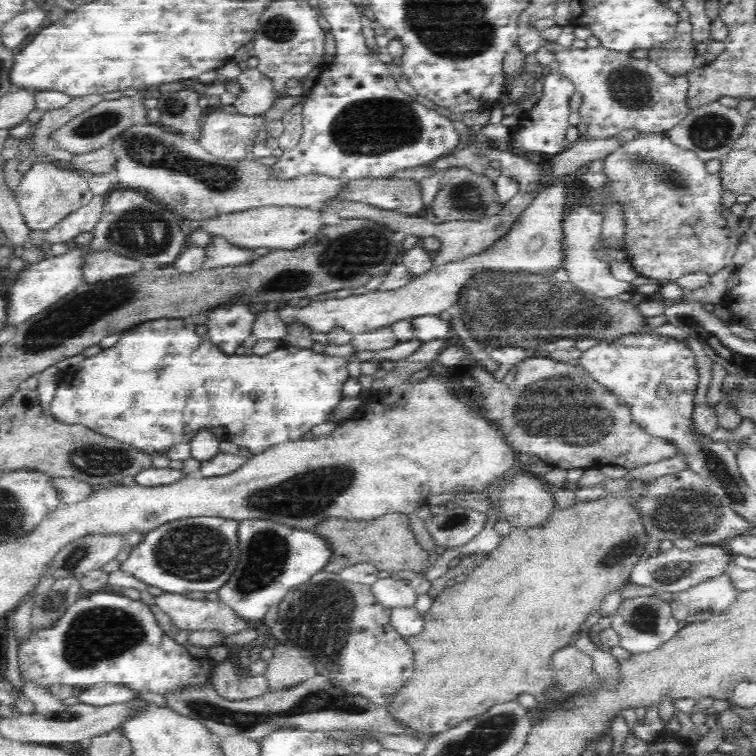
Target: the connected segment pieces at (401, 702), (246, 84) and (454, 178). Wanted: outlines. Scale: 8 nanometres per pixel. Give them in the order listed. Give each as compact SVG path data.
M642 485L634 486L633 490L626 494L610 494L602 500L580 502L566 510L558 510L552 516L552 522L546 528L534 528L534 530L512 530L509 536L505 536L499 545L487 553L487 558L477 564L467 574L464 582L458 582L450 588L445 587L436 598L431 607L423 615L423 626L418 634L402 637L408 645L410 652L414 652L414 670L404 684L385 699L384 709L388 715L400 723L403 727L403 734L410 734L409 730L416 734L441 735L449 730L457 729L461 722L470 720L480 714L484 714L490 707L496 704L517 700L520 694L533 694L542 696L542 692L548 686L555 686L551 669L552 654L560 648L570 645L572 635L579 632L584 621L592 612L601 608L604 598L617 590L627 579L631 578L633 566L640 560L644 546L649 542L641 525L641 519L632 501L642 490Z
M248 67L236 78L240 92L232 102L240 116L264 116L276 102L276 91L268 75L262 74L257 67Z
M450 168L445 170L439 184L438 192L431 204L436 223L450 220L478 220L488 206L492 205L495 196L495 182L484 176L478 176L465 168Z

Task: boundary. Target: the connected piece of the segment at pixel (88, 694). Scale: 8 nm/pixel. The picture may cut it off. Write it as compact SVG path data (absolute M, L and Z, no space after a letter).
M98 683L82 689L77 696L78 702L88 706L110 706L128 703L138 698L138 694L122 684Z

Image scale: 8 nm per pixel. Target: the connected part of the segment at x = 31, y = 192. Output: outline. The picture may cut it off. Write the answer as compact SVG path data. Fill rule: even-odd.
M46 153L42 154L31 169L23 174L21 183L15 190L22 216L30 230L52 228L69 214L86 206L93 197L84 174L74 170L60 169L60 167L52 165L50 163L52 160L45 156Z

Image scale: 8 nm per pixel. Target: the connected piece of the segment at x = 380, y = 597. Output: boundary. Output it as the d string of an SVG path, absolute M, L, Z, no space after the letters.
M395 575L388 578L378 577L369 588L375 600L388 608L413 606L417 601L417 594L408 584L401 581Z

